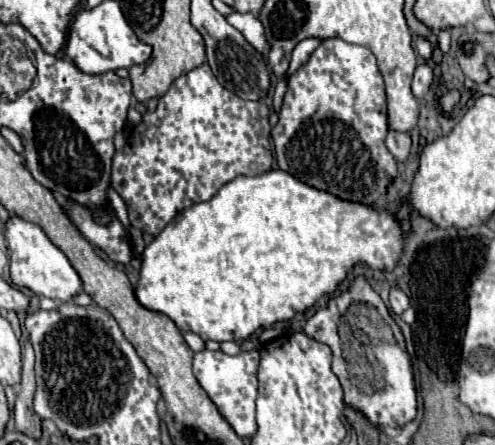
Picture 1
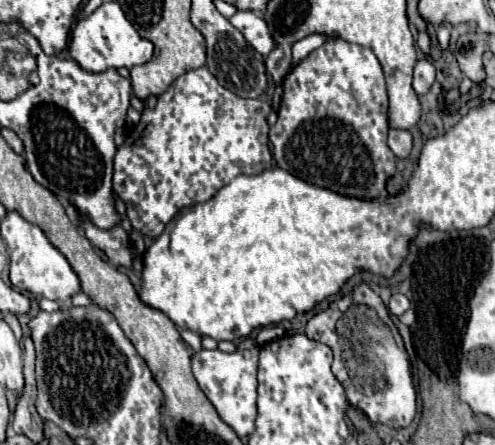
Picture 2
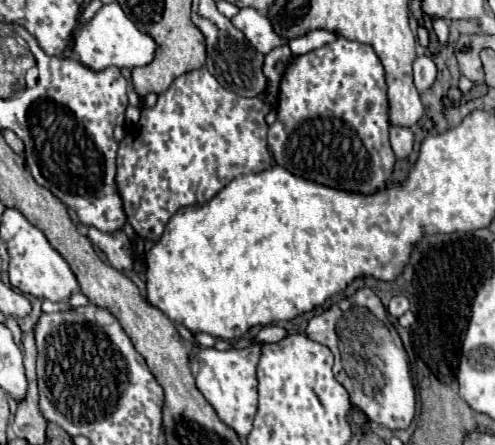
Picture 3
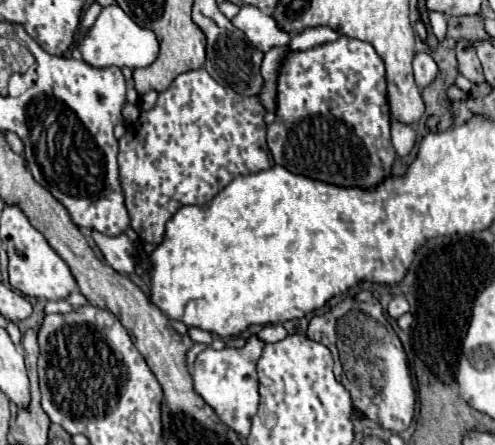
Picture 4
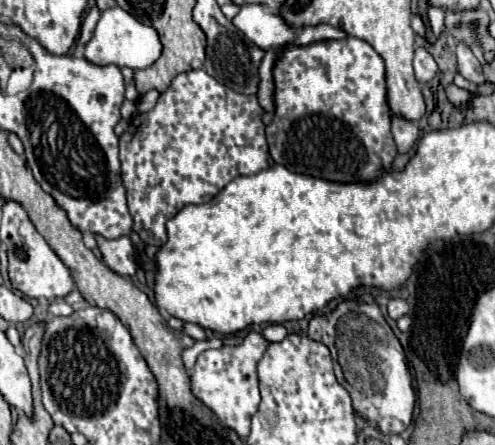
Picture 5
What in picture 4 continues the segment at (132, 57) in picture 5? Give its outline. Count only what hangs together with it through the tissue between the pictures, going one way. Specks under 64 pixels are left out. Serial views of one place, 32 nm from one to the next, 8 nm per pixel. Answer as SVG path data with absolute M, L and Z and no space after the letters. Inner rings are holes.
M112 4L112 6L102 8L92 28L80 40L78 48L80 48L82 60L94 68L106 68L106 66L144 68L156 60L160 44L150 30L140 28L118 4Z

